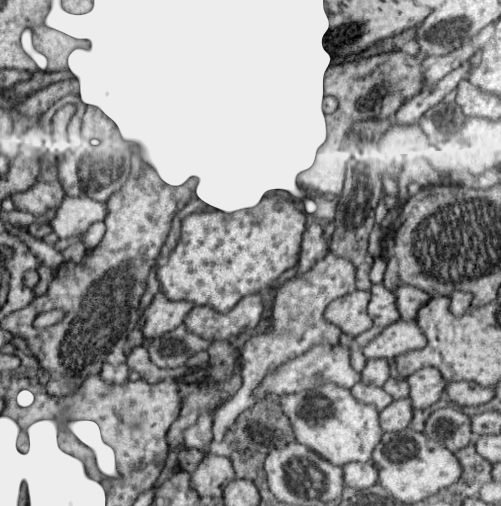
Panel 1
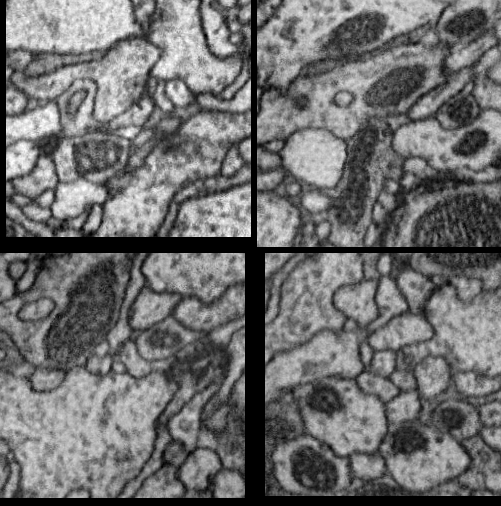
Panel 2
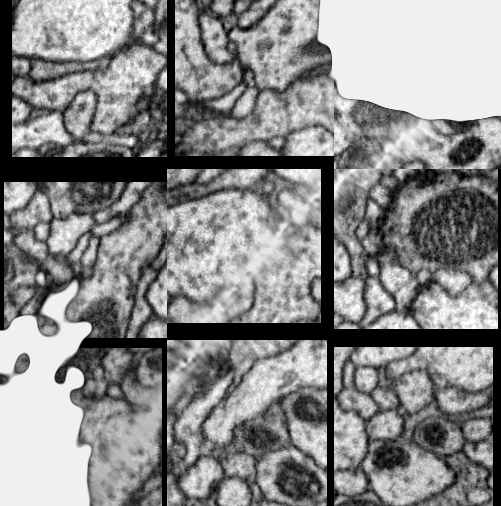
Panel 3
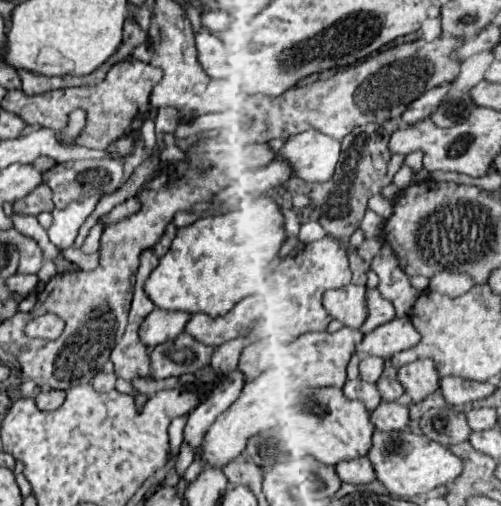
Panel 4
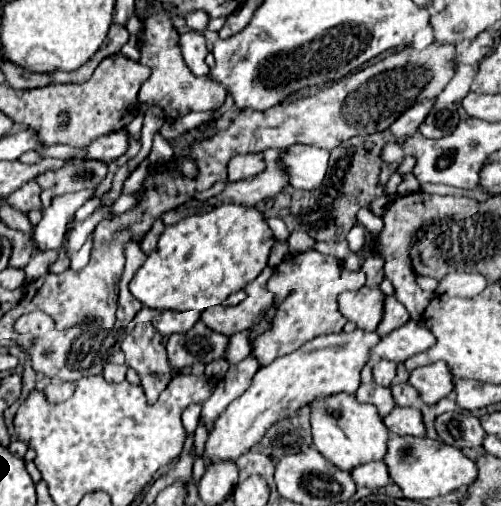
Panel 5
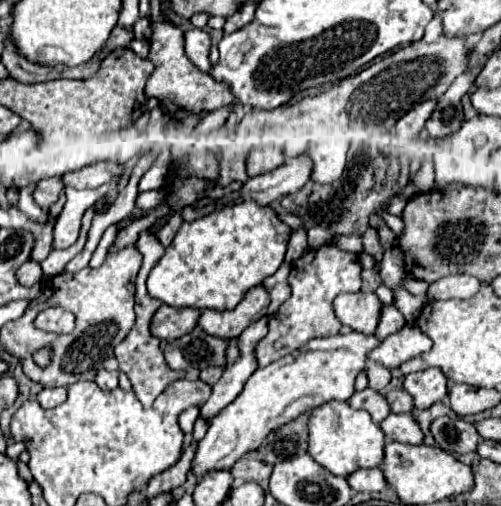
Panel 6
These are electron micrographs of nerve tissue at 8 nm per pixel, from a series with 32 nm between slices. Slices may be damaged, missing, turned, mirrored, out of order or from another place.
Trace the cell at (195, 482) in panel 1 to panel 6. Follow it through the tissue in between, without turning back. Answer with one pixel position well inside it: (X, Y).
(210, 492)

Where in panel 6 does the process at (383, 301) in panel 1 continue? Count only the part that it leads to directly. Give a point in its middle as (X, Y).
(392, 321)

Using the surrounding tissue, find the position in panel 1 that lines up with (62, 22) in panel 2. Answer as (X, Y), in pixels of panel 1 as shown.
(49, 39)

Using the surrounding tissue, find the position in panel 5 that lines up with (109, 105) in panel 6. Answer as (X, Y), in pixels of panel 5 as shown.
(103, 109)

